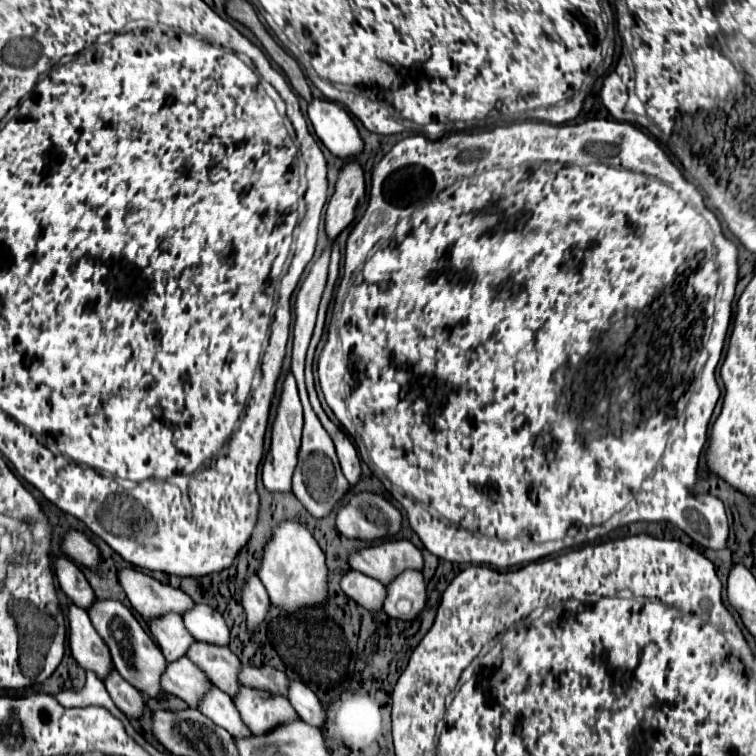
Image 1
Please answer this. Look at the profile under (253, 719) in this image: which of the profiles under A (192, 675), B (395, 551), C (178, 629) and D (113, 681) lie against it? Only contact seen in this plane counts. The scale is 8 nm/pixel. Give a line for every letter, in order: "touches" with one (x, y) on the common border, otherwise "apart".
A: apart
B: apart
C: apart
D: apart

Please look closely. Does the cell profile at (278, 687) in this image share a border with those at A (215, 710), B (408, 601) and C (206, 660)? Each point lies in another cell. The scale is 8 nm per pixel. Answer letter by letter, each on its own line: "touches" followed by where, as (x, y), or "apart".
A: apart
B: apart
C: touches (239, 676)

